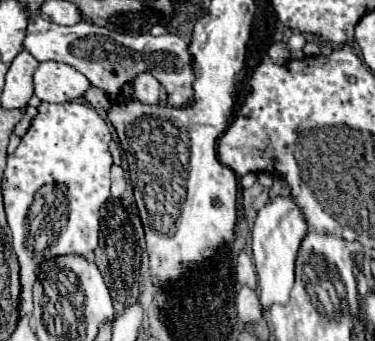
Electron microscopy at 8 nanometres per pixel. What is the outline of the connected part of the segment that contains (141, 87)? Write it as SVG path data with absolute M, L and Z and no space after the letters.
M149 71L137 73L137 77L133 79L133 91L141 103L157 103L163 97L161 83Z

